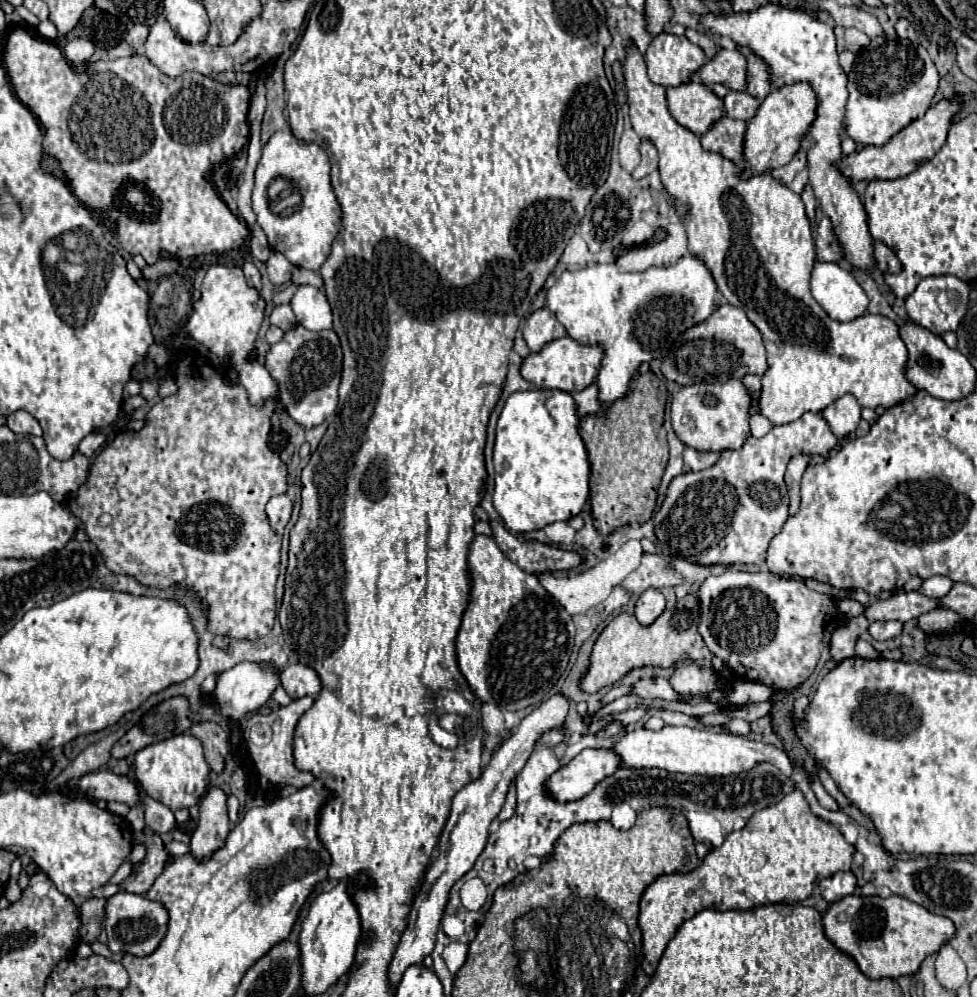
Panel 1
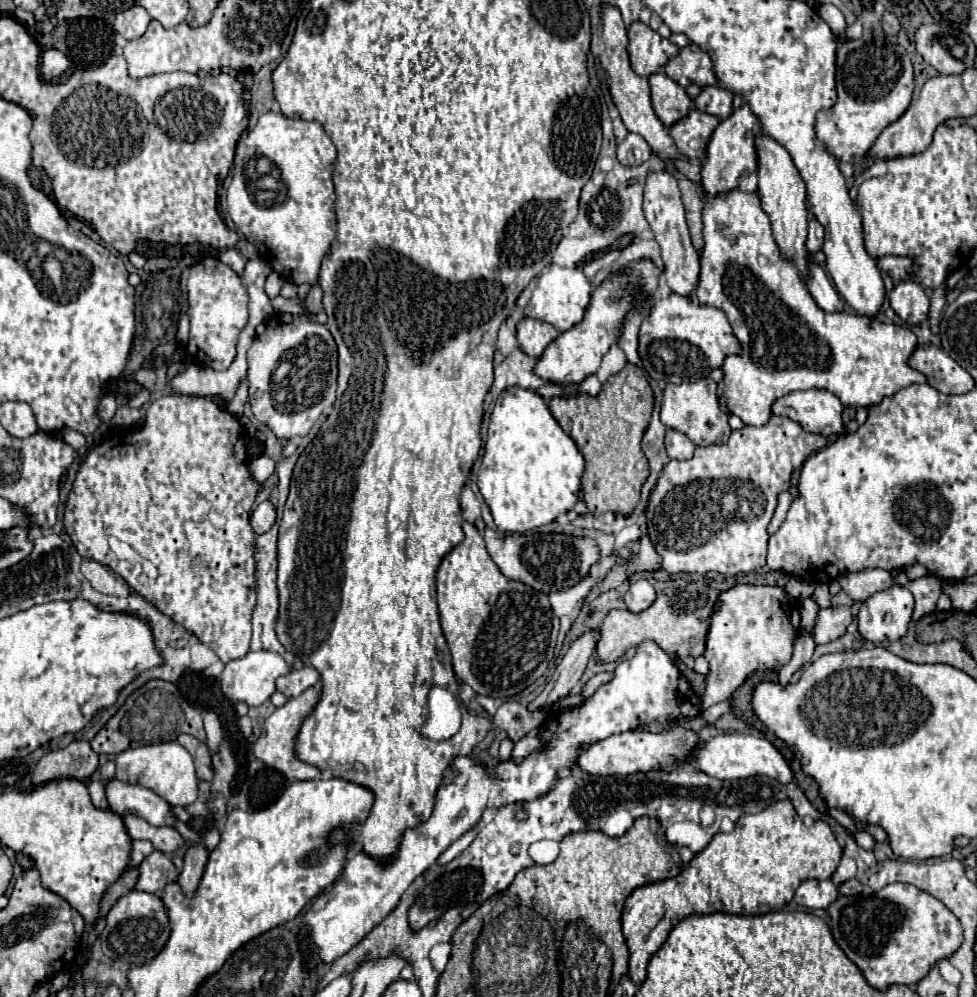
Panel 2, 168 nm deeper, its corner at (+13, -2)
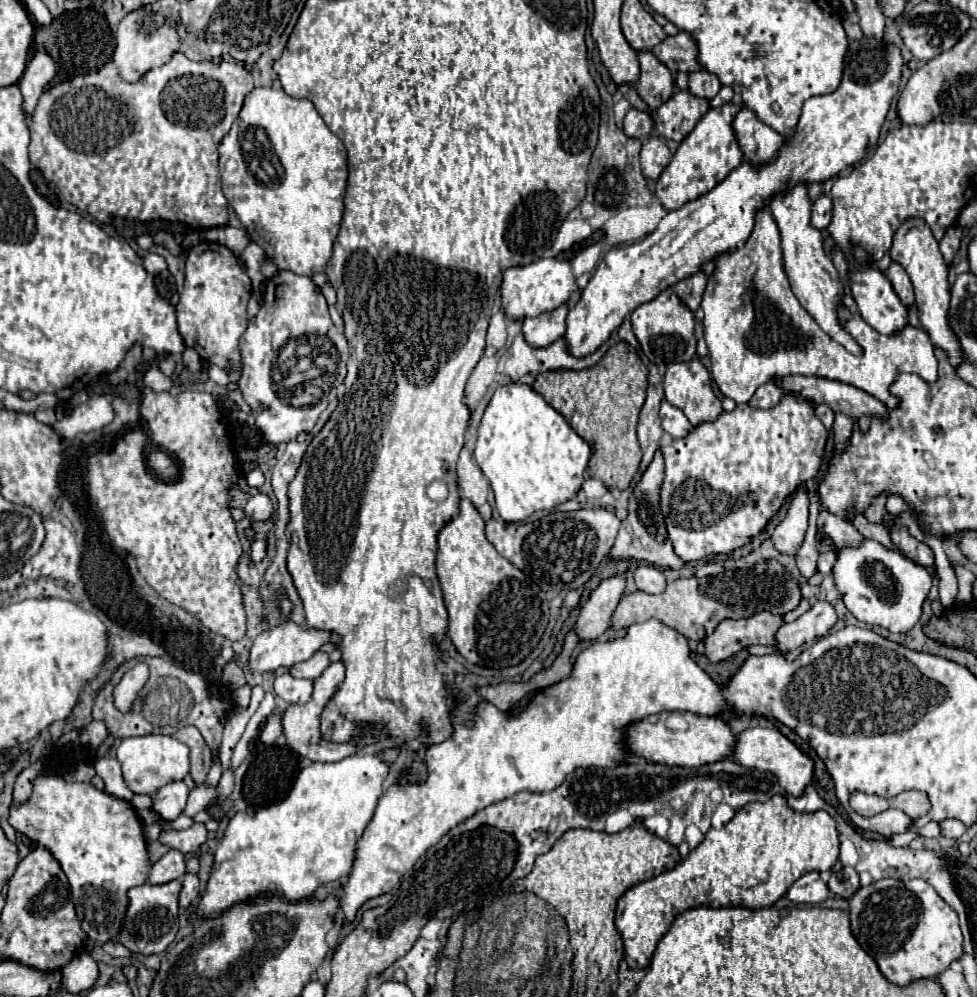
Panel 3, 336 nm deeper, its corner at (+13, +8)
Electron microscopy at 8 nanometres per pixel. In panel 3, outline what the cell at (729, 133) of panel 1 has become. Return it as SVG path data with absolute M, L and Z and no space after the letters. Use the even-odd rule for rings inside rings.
M677 91L653 113L655 133L669 141L681 143L685 135L693 131L695 123L707 109L709 109L707 99L689 95L689 91Z

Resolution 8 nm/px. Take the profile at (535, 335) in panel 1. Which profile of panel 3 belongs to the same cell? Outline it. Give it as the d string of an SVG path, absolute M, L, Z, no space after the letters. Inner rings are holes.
M561 305L551 313L527 317L523 321L525 341L533 347L549 347L551 343L555 343L565 335L565 317L567 317L567 305Z

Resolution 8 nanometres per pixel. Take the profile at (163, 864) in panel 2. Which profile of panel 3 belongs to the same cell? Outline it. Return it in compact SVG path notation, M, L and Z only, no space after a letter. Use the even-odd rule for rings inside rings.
M171 849L159 861L155 861L155 865L151 869L151 875L149 875L149 883L151 885L163 885L163 883L181 879L183 875L185 875L183 853L177 851L177 849Z

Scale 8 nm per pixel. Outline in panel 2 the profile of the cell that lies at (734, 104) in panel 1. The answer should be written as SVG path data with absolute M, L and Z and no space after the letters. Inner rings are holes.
M719 85L703 87L701 95L695 101L695 107L699 111L715 115L715 117L719 117L723 121L733 113L733 93L729 89L719 87Z

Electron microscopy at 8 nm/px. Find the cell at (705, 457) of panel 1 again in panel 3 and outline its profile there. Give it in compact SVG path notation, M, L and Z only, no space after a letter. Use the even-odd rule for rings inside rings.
M667 399L661 401L659 417L661 417L661 427L663 427L673 439L683 439L683 437L693 429L693 425L689 423L689 419L683 415L683 411L677 409L675 405L671 405Z

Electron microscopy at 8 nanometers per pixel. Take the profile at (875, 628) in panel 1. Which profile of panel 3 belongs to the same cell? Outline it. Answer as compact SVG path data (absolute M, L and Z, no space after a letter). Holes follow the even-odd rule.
M867 537L859 547L843 547L837 551L833 577L835 587L853 617L867 625L885 627L891 633L907 633L919 621L933 581L927 569Z

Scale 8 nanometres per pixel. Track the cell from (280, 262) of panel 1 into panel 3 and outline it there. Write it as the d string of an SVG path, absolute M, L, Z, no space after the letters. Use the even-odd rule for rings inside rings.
M251 241L251 243L245 247L245 251L243 251L243 255L239 257L239 261L241 261L243 269L247 271L247 275L251 277L255 293L259 295L259 293L263 291L263 283L265 283L265 277L263 277L261 271L259 271L261 263L265 261L265 253L261 251L261 247L259 247L257 243Z

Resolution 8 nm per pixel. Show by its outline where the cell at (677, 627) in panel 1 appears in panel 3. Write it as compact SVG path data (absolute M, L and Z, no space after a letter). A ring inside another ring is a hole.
M767 559L765 563L755 565L755 569L729 569L713 577L689 577L675 579L667 583L667 589L661 595L649 595L635 591L623 595L615 613L613 627L629 627L629 623L643 623L647 619L659 619L661 623L681 631L687 639L701 641L723 619L743 619L759 611L769 611L775 615L785 615L793 611L801 601L801 587L777 559Z

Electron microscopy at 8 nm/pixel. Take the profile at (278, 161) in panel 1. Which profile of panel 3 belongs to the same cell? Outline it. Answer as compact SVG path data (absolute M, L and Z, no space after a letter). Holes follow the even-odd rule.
M255 87L253 91L247 93L237 121L233 123L231 131L221 139L217 151L219 151L219 173L221 173L223 193L229 205L235 209L251 241L255 241L265 251L267 259L271 259L277 269L287 269L297 275L309 275L309 277L315 273L323 273L327 261L331 259L333 241L339 233L345 211L343 199L347 189L347 151L341 139L333 135L331 129L325 125L313 103L309 103L309 99L295 99L287 95L281 87ZM247 127L261 127L267 133L275 155L279 157L285 169L285 175L279 185L269 187L267 183L261 183L247 167L241 147L241 137L247 131Z

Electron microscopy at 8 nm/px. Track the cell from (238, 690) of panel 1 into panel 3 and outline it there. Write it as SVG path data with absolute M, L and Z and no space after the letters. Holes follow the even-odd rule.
M293 621L289 623L283 623L279 627L269 627L265 629L255 645L251 647L251 657L249 657L249 665L251 665L251 671L255 673L265 673L265 671L275 671L279 667L291 667L299 661L305 661L309 659L311 655L315 655L325 643L331 641L331 631L321 631L321 629L315 629L315 627L301 627Z

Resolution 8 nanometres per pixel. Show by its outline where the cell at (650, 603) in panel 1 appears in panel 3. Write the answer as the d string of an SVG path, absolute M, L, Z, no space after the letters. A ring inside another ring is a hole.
M641 565L635 569L635 585L645 593L663 593L665 591L665 575L655 565Z

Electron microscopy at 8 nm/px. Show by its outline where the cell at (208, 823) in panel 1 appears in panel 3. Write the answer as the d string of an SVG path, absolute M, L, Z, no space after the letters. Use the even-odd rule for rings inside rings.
M185 873L183 875L183 889L181 889L181 895L179 895L179 905L183 909L187 909L197 897L199 897L199 877Z

